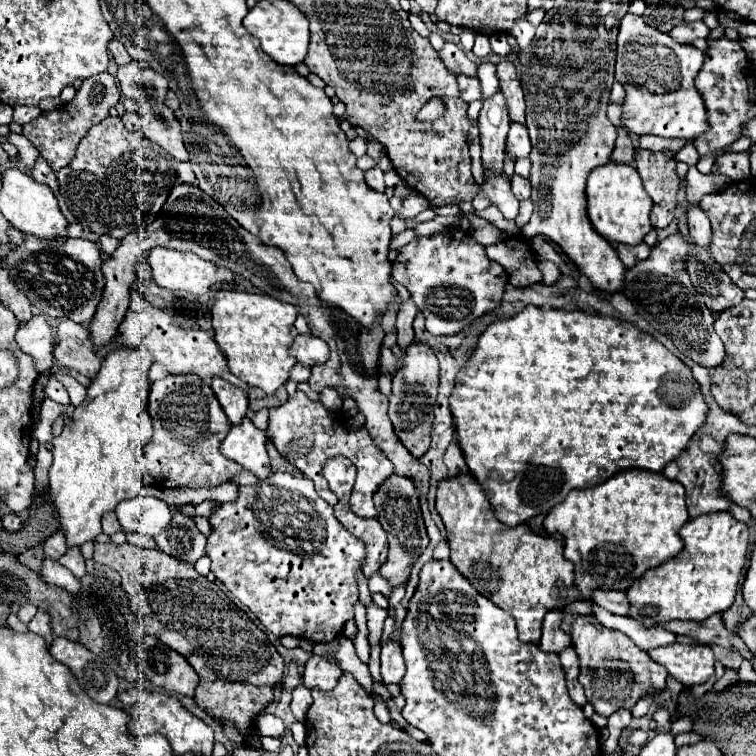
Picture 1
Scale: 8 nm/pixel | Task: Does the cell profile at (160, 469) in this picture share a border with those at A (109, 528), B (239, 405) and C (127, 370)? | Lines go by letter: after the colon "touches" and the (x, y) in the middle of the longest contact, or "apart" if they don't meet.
A: apart
B: touches (219, 403)
C: touches (151, 421)

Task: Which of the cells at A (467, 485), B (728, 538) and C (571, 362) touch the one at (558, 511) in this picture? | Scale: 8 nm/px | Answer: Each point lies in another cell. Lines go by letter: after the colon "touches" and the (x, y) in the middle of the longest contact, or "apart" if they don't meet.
A: touches (573, 570)
B: touches (665, 561)
C: touches (601, 482)

